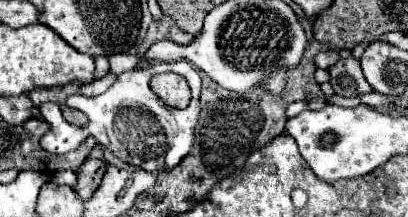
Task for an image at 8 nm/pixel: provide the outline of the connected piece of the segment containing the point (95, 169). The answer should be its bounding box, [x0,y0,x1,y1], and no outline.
[76,159,108,201]

